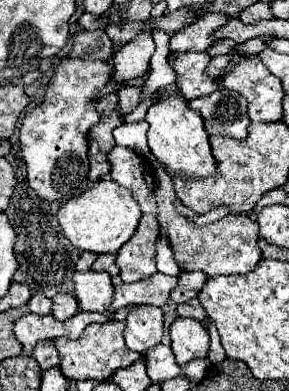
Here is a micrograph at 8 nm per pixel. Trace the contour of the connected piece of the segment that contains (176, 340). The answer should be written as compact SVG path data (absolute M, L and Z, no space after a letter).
M176 318L170 326L172 350L176 354L176 362L180 366L188 364L194 358L206 358L210 336L204 324L192 318Z

